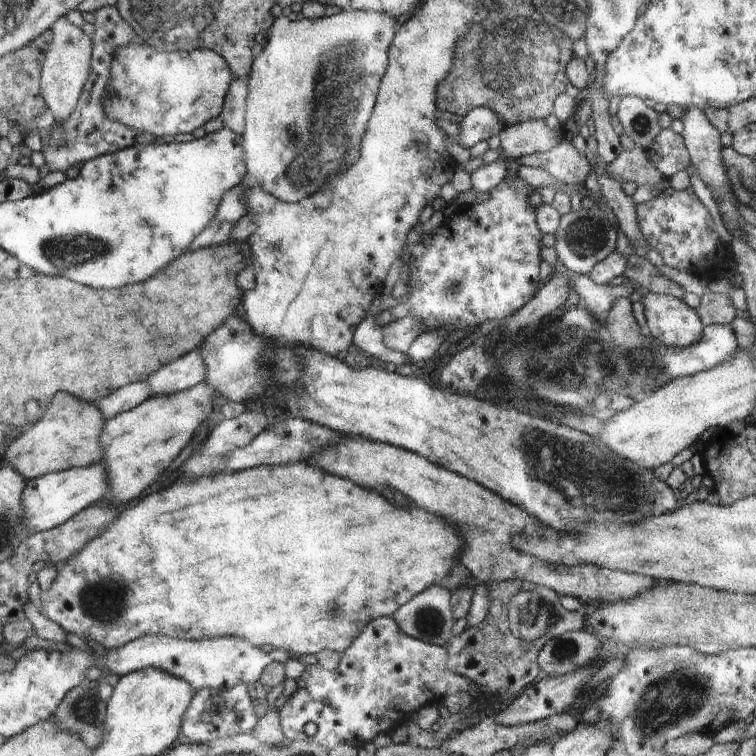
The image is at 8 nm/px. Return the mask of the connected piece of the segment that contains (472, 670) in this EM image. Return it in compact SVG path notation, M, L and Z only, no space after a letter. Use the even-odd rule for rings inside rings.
M512 579L490 582L488 583L488 590L490 590L490 608L487 619L483 624L468 627L464 633L449 638L445 645L446 650L448 650L448 666L452 666L453 673L458 673L460 676L472 680L474 684L478 684L479 691L485 691L488 695L495 695L500 692L515 699L532 683L536 683L536 678L538 678L541 670L538 662L539 652L550 642L550 636L566 634L566 630L582 630L584 618L582 618L582 614L578 614L578 611L566 612L560 603L559 594L545 586ZM522 588L530 590L530 592L537 592L548 604L552 604L552 614L558 616L558 620L554 622L556 630L545 632L544 644L518 642L518 640L514 640L514 636L508 630L508 602Z

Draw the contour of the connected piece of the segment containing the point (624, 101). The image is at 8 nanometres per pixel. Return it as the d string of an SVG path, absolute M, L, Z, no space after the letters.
M628 96L621 97L616 119L623 126L624 136L630 137L640 149L646 150L662 132L659 115L641 98Z

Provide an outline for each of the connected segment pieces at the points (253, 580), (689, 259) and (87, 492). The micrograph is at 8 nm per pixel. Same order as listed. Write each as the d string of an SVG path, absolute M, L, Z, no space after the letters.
M307 461L264 465L192 480L186 476L177 476L148 493L148 496L141 497L136 506L121 509L120 516L108 524L102 534L90 540L78 554L71 556L59 568L52 586L48 590L41 590L35 604L44 616L56 622L67 634L76 634L83 640L94 640L102 644L105 650L124 647L124 644L132 643L132 640L140 639L140 636L162 635L186 640L236 636L248 640L252 646L273 646L274 649L287 650L297 658L304 654L317 655L324 650L341 653L355 642L371 620L391 617L415 595L432 585L440 584L458 560L464 542L464 536L440 516L434 516L414 505L398 510L396 504L392 506L392 503L376 492L366 492L350 480L324 472L324 468L318 468L317 463Z
M692 187L683 190L666 188L656 198L645 203L636 203L637 222L644 240L655 251L659 252L662 262L674 270L698 270L697 275L708 272L714 266L716 244L720 236L714 228L714 220L708 209L696 196Z
M102 462L88 467L72 467L57 473L48 473L37 479L29 479L28 488L24 492L24 508L28 516L27 530L50 530L90 505L105 502L108 496L108 474Z

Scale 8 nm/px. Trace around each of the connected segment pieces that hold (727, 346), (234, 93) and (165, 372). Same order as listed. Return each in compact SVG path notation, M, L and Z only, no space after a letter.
M730 324L725 325L706 325L704 328L704 336L696 342L696 344L690 344L686 348L668 348L664 344L658 344L654 341L654 350L660 354L660 360L664 364L664 374L662 374L662 380L672 380L678 377L694 376L698 372L704 372L728 362L732 359L732 356L736 354L738 350L738 342L736 342L736 336L730 328Z
M236 78L235 82L230 84L230 90L224 99L224 108L219 117L223 120L224 127L240 135L243 134L246 126L246 100L248 100L247 79Z
M190 352L188 356L182 356L180 360L156 370L152 376L148 376L146 384L152 390L152 395L162 396L188 390L205 380L206 366L202 356L198 352Z

